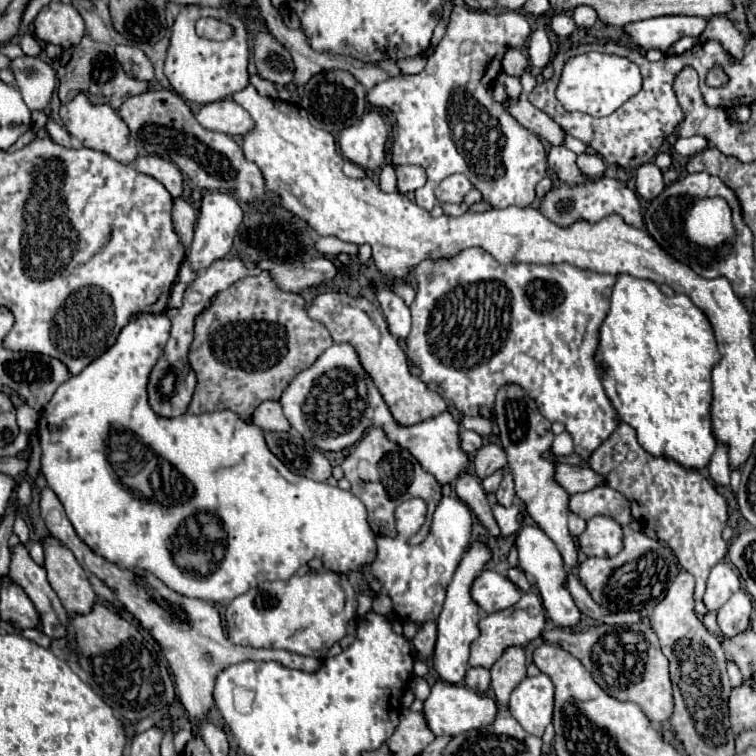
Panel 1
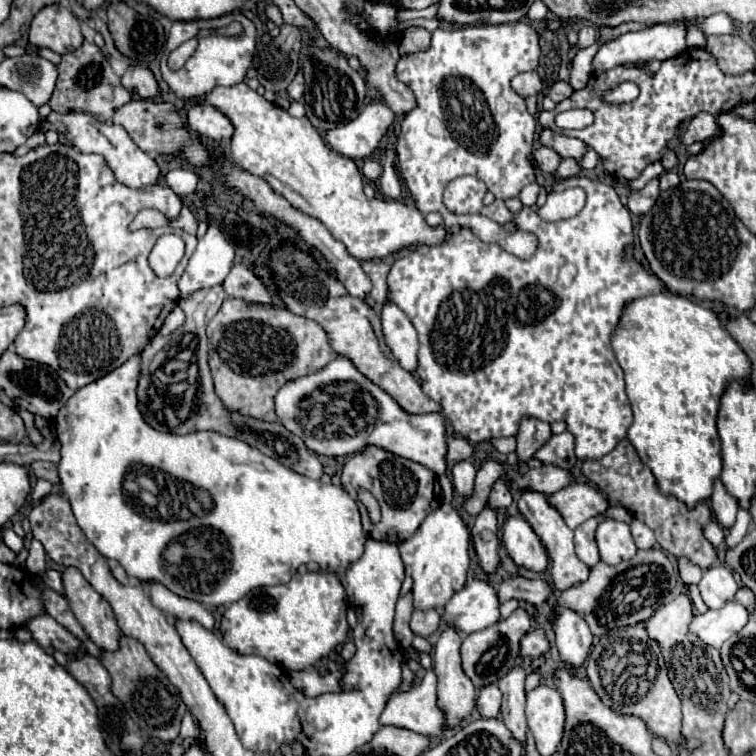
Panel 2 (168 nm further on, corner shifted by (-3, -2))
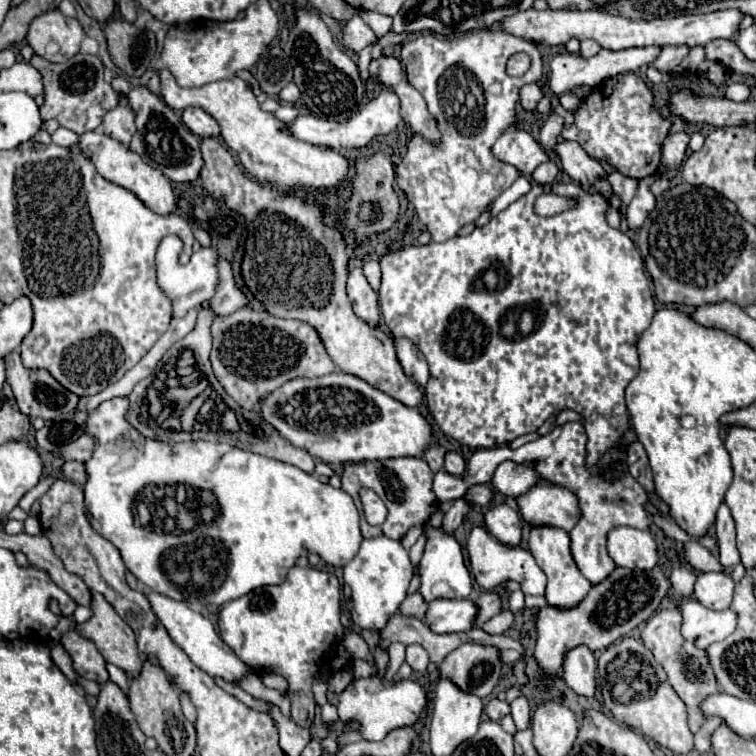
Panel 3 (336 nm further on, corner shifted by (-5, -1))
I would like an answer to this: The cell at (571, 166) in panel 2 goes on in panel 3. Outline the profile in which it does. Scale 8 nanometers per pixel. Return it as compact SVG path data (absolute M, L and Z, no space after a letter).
M551 160L551 162L547 162L547 164L541 164L535 172L533 172L533 180L537 182L537 184L553 184L555 180L557 180L557 176L559 176L559 166Z

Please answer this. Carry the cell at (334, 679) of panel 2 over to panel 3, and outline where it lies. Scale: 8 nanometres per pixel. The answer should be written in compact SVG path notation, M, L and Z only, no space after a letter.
M377 676L373 678L355 678L341 694L337 702L339 718L345 724L347 720L359 720L361 736L365 740L383 740L387 732L403 726L413 726L423 708L427 706L427 690L415 680L401 680L395 686L385 686Z

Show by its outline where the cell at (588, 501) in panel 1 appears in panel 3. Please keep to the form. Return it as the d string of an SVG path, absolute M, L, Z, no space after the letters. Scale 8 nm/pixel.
M539 482L527 494L519 496L517 506L523 520L531 526L551 524L569 532L581 518L577 496L569 488L547 482Z

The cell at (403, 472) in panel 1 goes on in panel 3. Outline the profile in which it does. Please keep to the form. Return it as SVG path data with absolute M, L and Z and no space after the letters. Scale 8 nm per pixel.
M387 458L387 460L345 464L341 482L343 482L343 490L355 500L357 508L361 508L359 488L365 486L365 488L375 490L389 510L387 520L377 528L365 524L365 520L363 520L365 538L385 534L391 540L401 540L409 528L425 524L429 520L429 516L437 510L437 498L433 492L433 476L435 476L433 470L429 468L429 464L423 458Z

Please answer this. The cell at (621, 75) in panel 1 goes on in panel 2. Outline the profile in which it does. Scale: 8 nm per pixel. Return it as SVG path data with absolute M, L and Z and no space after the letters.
M621 83L617 89L605 95L605 101L607 103L627 103L627 101L633 101L637 95L639 95L639 87L635 83Z

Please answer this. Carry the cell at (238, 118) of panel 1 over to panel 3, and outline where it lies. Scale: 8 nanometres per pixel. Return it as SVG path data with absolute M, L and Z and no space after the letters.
M187 108L183 112L183 122L193 134L201 138L209 138L209 136L217 138L221 134L221 126L201 108Z

